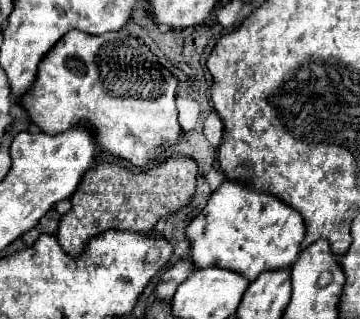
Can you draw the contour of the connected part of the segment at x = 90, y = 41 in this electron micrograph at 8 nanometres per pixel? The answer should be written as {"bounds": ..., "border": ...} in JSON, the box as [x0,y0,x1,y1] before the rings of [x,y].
{"bounds":[21,30,183,168],"border":[[[71,30],[41,60],[35,86],[23,96],[21,106],[45,134],[57,136],[69,126],[89,126],[103,152],[145,168],[183,134],[177,120],[175,88],[177,78],[159,64],[145,44],[123,30],[103,36]]]}

